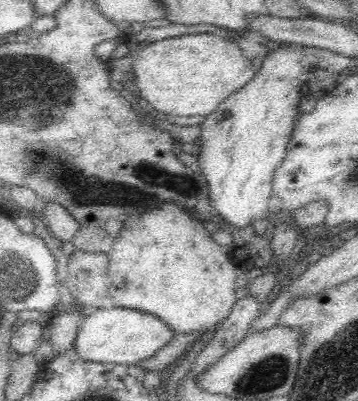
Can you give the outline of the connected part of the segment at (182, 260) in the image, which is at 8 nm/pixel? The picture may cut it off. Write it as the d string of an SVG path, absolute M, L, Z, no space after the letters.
M166 202L145 214L129 217L107 255L110 305L152 314L176 334L189 336L190 332L216 329L237 302L236 277L239 271L226 249L212 241L211 234L211 226L190 217L182 206L174 202Z

